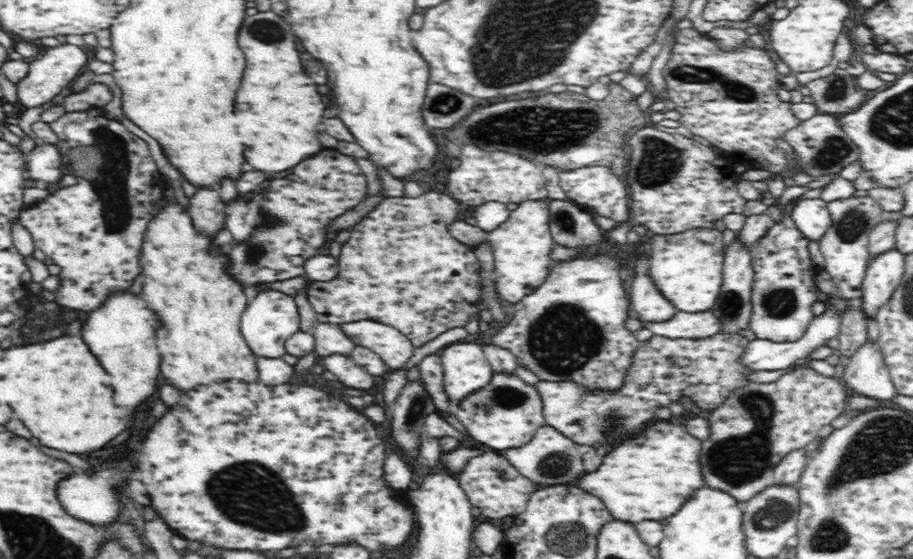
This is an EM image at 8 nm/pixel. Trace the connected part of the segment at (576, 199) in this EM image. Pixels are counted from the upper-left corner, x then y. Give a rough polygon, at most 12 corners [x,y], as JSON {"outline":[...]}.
{"outline":[[607,166],[561,170],[568,200],[619,224],[630,193]]}

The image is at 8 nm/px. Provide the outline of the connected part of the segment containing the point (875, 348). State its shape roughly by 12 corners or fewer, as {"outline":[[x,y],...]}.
{"outline":[[878,342],[850,357],[850,395],[890,403],[897,394]]}

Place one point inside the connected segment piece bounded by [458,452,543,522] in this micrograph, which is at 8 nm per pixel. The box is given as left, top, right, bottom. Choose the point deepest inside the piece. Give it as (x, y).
(491, 482)

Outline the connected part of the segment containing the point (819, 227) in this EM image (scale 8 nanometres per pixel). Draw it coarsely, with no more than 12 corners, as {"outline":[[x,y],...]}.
{"outline":[[799,200],[792,219],[808,239],[819,240],[831,216],[826,201]]}

